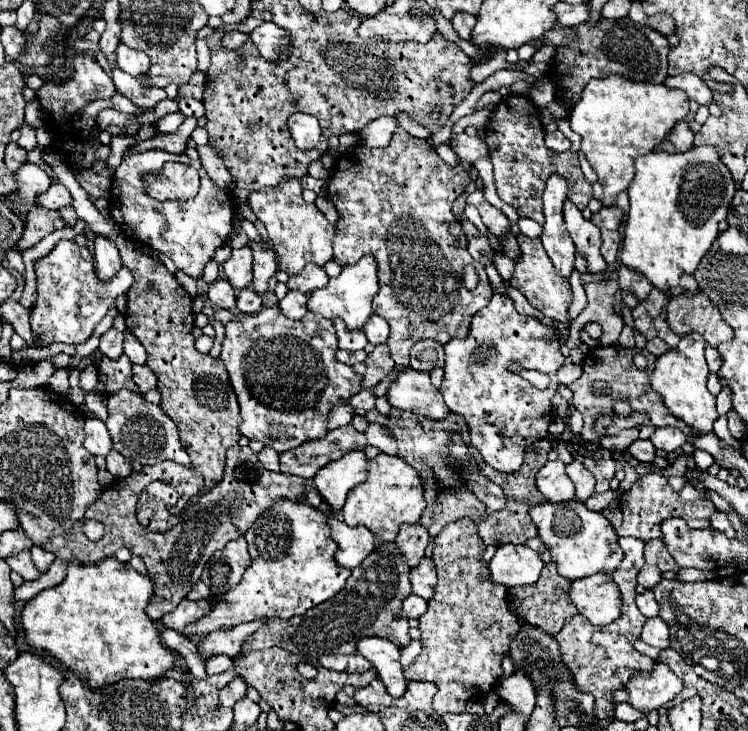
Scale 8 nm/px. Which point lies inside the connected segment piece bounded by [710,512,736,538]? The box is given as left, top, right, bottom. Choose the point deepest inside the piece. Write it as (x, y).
(719, 521)

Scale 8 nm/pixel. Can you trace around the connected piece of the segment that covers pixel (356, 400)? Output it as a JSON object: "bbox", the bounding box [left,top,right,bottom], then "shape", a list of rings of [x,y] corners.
{"bbox":[350,388,376,410],"shape":[[[364,388],[356,396],[352,396],[350,406],[360,408],[360,410],[372,410],[375,408],[376,398],[374,398],[374,388]]]}

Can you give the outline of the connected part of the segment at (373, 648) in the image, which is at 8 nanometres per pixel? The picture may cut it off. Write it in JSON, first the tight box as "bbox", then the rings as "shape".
{"bbox":[358,638,406,696],"shape":[[[366,638],[358,642],[358,654],[372,662],[378,678],[384,682],[390,696],[402,696],[406,690],[406,678],[400,666],[400,650],[382,638]]]}

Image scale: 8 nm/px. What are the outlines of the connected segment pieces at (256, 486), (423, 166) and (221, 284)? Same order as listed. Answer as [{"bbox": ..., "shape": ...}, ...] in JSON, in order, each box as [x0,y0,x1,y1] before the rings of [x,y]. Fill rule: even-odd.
[{"bbox":[44,446,310,620],"shape":[[[234,446],[234,448],[230,448],[230,450],[226,452],[226,472],[224,472],[224,478],[196,502],[198,506],[190,510],[190,512],[192,512],[192,518],[182,518],[182,520],[180,520],[174,528],[170,528],[168,532],[146,532],[146,530],[138,524],[138,520],[136,520],[136,500],[138,500],[140,492],[144,490],[144,488],[138,486],[140,482],[142,482],[142,470],[130,474],[130,476],[124,478],[124,480],[114,482],[110,488],[106,488],[106,490],[102,492],[102,496],[98,498],[98,502],[90,504],[90,508],[86,510],[84,518],[74,524],[72,534],[58,536],[58,538],[50,540],[50,544],[44,544],[44,548],[46,548],[48,552],[52,552],[54,556],[62,558],[62,560],[78,558],[82,564],[96,564],[96,562],[100,562],[100,560],[104,560],[104,558],[114,556],[116,550],[128,548],[132,554],[136,554],[136,556],[140,556],[140,558],[144,560],[146,570],[148,570],[148,576],[150,576],[150,580],[152,580],[154,586],[156,586],[156,596],[154,596],[154,600],[150,602],[150,606],[146,608],[146,612],[148,612],[148,616],[150,616],[152,620],[160,620],[164,614],[172,612],[172,610],[186,598],[186,594],[190,592],[190,588],[200,580],[200,574],[202,574],[202,570],[204,570],[206,560],[208,560],[216,550],[222,550],[226,542],[230,542],[230,540],[242,536],[246,530],[250,530],[250,528],[254,526],[254,520],[258,520],[258,516],[260,516],[264,510],[272,508],[278,500],[306,502],[306,490],[304,490],[304,488],[306,488],[306,484],[308,484],[310,480],[304,480],[302,476],[294,476],[294,474],[270,472],[270,470],[266,470],[266,468],[260,466],[256,454],[254,454],[248,446]],[[90,518],[102,522],[104,528],[106,528],[106,530],[104,530],[104,536],[102,536],[98,542],[92,542],[90,538],[86,538],[86,534],[84,534],[84,530],[82,530],[84,522],[90,520]]]},{"bbox":[328,128,494,368],"shape":[[[396,128],[388,148],[368,150],[358,144],[346,154],[338,156],[332,168],[332,176],[328,180],[328,198],[334,202],[340,214],[334,236],[334,260],[340,264],[356,264],[364,254],[374,254],[378,264],[380,292],[374,298],[372,308],[374,314],[386,318],[390,324],[386,344],[398,368],[408,368],[408,352],[418,340],[434,338],[438,344],[446,344],[454,338],[466,338],[472,316],[482,310],[494,294],[484,266],[480,262],[474,264],[476,260],[468,254],[468,238],[452,214],[452,202],[466,190],[468,182],[470,178],[460,164],[450,168],[426,140],[406,134],[402,128]],[[468,264],[472,264],[480,276],[474,290],[464,286],[464,266]]]},{"bbox":[208,278,236,312],"shape":[[[226,278],[216,280],[214,284],[210,284],[208,300],[218,308],[226,308],[226,310],[236,312],[236,292],[234,292],[232,284]]]}]

